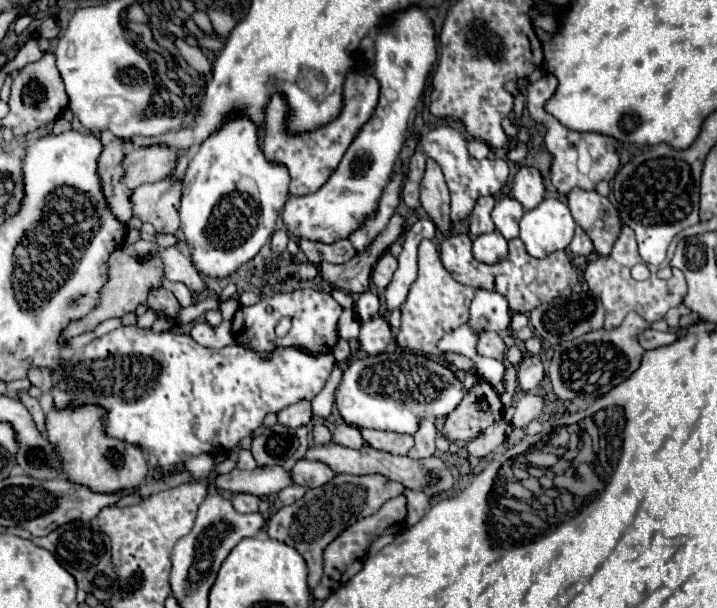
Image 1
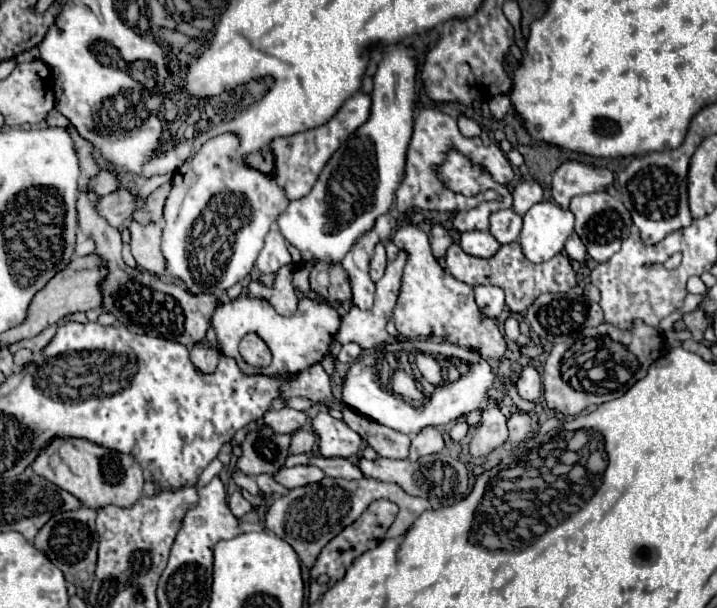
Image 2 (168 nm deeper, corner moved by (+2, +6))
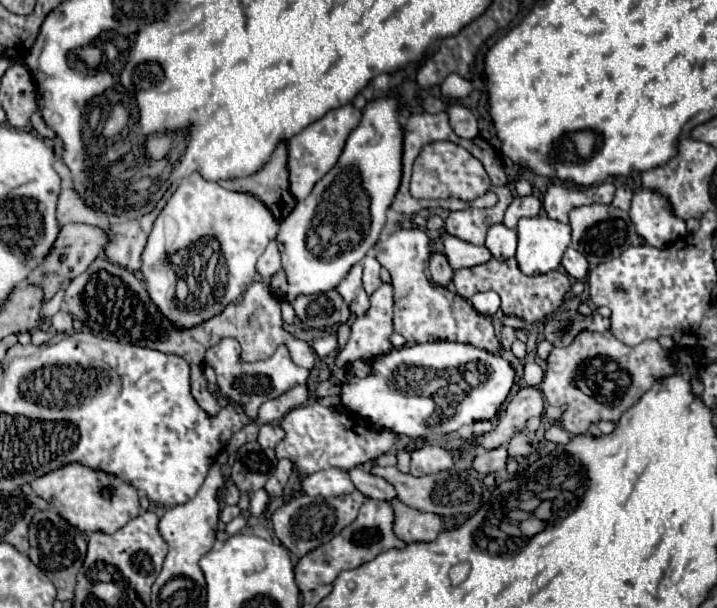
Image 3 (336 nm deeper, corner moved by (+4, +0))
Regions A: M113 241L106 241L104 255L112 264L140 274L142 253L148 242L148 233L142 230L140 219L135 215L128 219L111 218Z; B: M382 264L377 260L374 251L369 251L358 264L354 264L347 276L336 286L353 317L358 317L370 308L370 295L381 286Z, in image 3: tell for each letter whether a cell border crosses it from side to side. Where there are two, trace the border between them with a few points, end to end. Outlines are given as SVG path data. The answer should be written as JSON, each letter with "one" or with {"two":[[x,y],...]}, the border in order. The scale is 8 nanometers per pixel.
{"A":"one","B":{"two":[[360,262],[361,280],[364,290],[369,295]]}}

